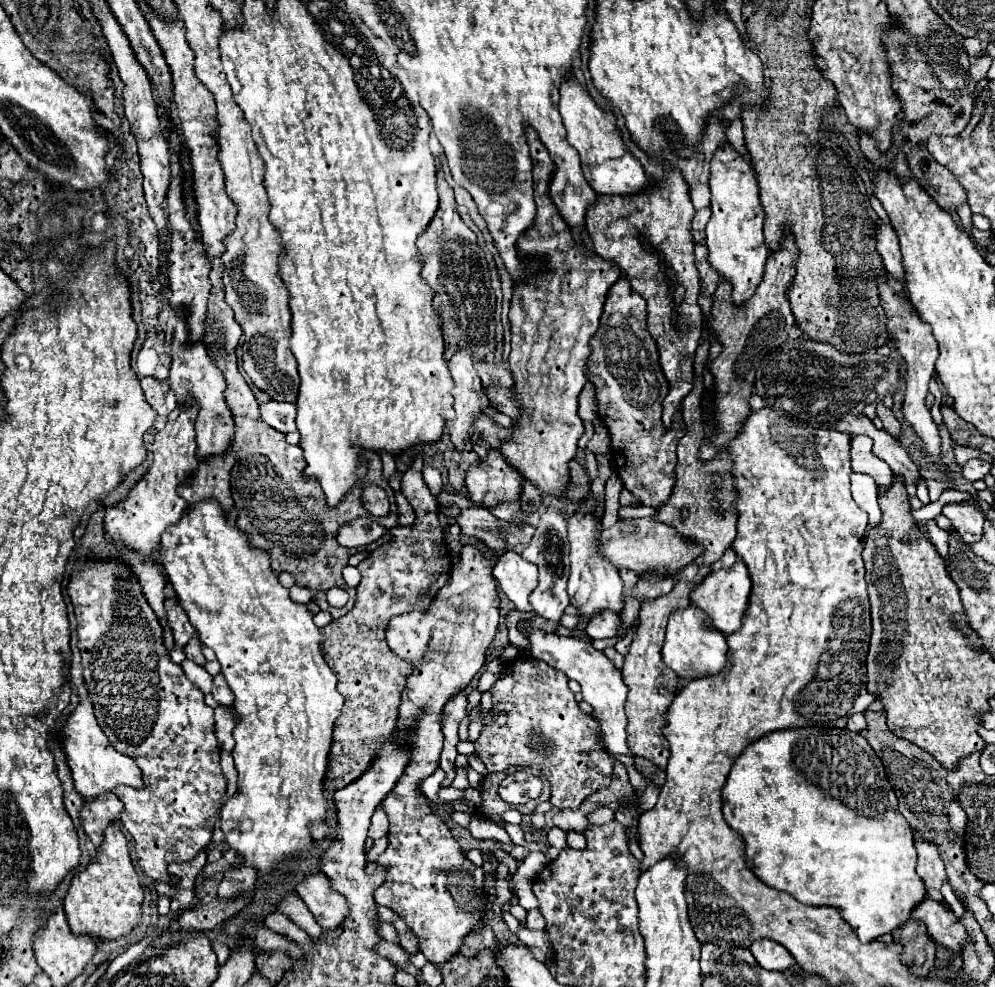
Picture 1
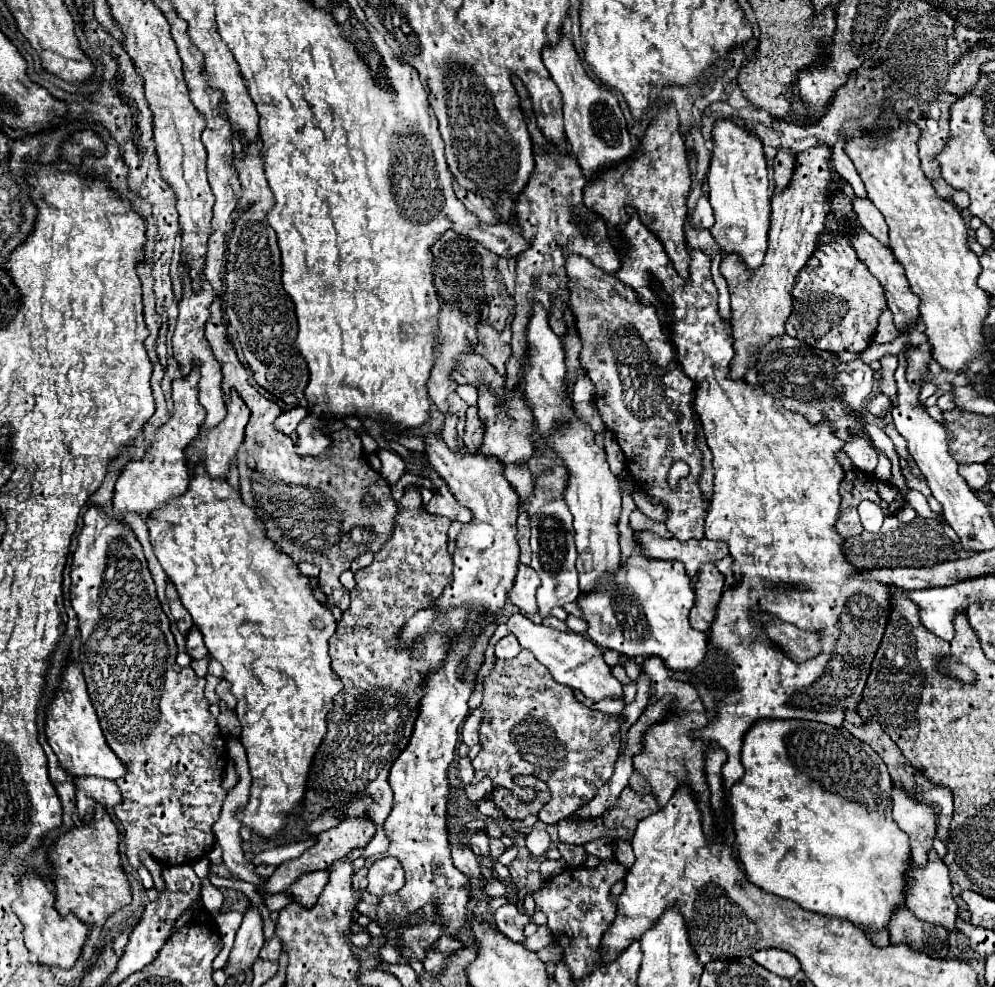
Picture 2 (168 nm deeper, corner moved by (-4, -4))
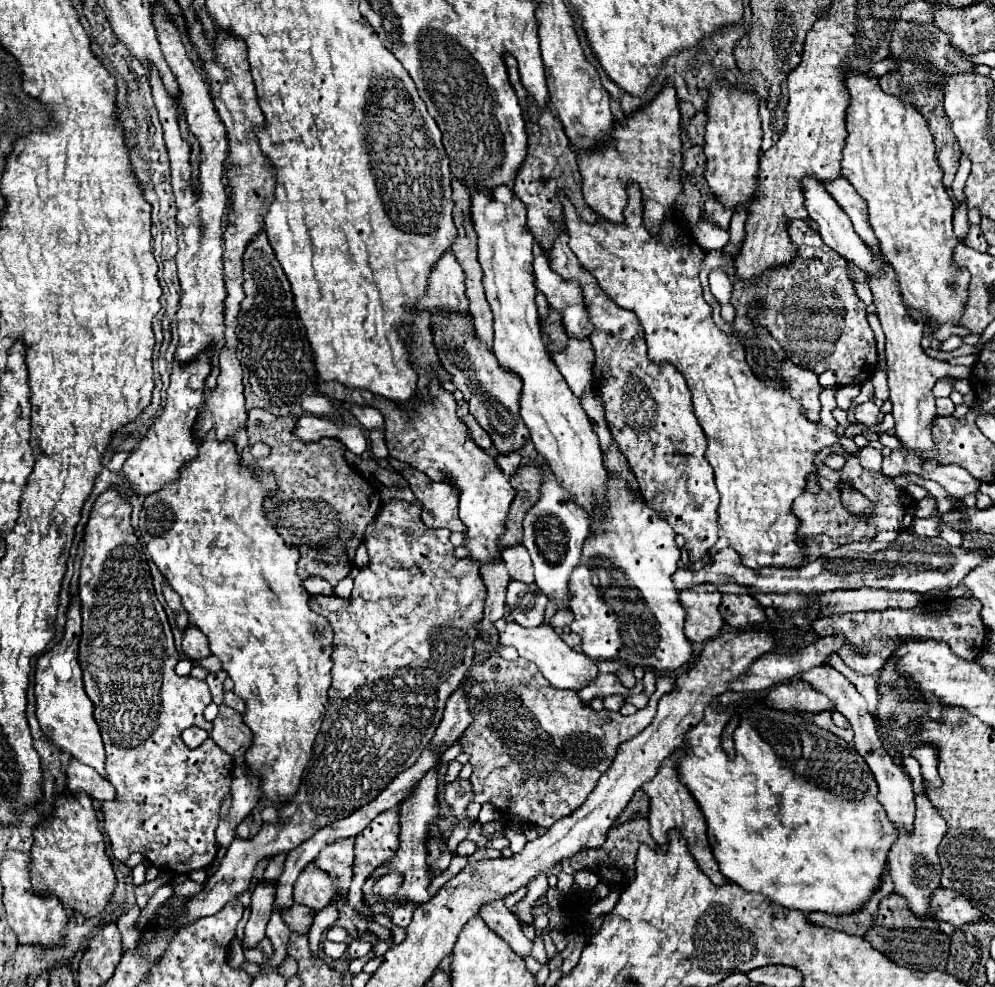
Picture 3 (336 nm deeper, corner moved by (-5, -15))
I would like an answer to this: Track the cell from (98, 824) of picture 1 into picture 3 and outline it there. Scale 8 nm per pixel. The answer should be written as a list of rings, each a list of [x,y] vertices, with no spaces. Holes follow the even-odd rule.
[[[79,761],[69,763],[67,789],[71,795],[77,795],[83,791],[97,803],[115,799],[115,787],[111,787],[111,783],[105,777],[101,777],[93,767],[87,767]]]

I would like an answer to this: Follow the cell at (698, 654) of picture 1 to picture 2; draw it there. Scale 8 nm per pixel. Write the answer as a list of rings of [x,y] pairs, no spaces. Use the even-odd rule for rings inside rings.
[[[636,546],[632,556],[620,562],[616,572],[606,572],[598,580],[598,588],[582,594],[576,604],[580,606],[584,620],[588,622],[588,638],[600,648],[610,648],[626,656],[660,656],[662,660],[666,660],[666,666],[676,672],[694,670],[706,656],[706,634],[694,630],[688,622],[688,612],[694,606],[692,580],[686,576],[684,564],[678,560],[652,560],[642,552],[640,546]]]

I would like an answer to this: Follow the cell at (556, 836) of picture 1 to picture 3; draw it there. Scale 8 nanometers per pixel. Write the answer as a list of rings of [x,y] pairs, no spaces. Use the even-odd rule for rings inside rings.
[[[589,869],[575,871],[575,873],[573,873],[573,877],[575,877],[575,883],[577,883],[583,891],[593,891],[593,889],[595,889],[595,885],[599,883],[597,873],[593,873],[593,871],[589,871]]]

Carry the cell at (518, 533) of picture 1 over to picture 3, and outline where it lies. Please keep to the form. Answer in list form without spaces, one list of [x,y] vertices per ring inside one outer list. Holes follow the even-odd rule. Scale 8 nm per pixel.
[[[405,469],[401,475],[407,479],[411,491],[423,505],[423,523],[427,527],[447,527],[449,531],[465,531],[465,525],[457,517],[459,493],[445,481],[431,481],[427,475],[415,469]]]

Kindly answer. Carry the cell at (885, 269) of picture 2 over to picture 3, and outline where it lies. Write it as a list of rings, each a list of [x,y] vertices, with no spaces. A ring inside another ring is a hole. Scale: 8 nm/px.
[[[805,177],[801,181],[801,185],[803,185],[803,193],[805,193],[805,207],[809,211],[809,217],[819,225],[819,233],[821,233],[823,241],[833,251],[837,251],[841,257],[845,257],[847,261],[855,263],[861,271],[865,271],[865,275],[883,275],[885,261],[867,243],[863,243],[863,239],[859,239],[859,235],[855,235],[855,231],[851,227],[851,221],[847,219],[847,215],[843,213],[843,209],[835,203],[835,199],[831,199],[831,195],[825,191],[825,187],[819,185],[811,177]]]

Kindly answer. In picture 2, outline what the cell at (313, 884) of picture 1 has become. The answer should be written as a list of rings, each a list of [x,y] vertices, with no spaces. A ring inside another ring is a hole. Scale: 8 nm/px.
[[[318,870],[310,874],[302,874],[292,886],[292,896],[298,904],[310,908],[310,904],[316,904],[318,896],[322,894],[322,882],[328,882],[328,870]]]

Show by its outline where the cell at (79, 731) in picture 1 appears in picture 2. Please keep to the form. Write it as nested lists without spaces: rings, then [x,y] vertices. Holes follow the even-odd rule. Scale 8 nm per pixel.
[[[69,655],[67,664],[60,676],[60,686],[54,692],[54,700],[46,708],[46,738],[52,746],[54,754],[58,756],[60,766],[70,772],[72,776],[94,774],[108,780],[118,780],[126,774],[126,766],[114,756],[110,746],[104,740],[104,734],[98,724],[98,716],[90,702],[86,682],[78,662]]]

